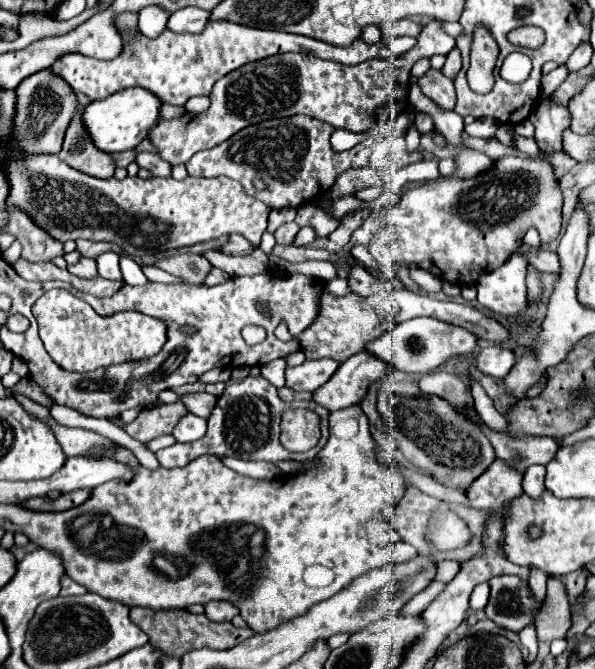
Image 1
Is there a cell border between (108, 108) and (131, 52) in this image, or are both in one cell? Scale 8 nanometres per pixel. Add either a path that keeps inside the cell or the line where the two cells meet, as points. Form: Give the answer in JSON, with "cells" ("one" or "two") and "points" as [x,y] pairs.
{"cells":"two","points":[[92,101],[104,100],[104,98],[114,95],[116,92],[139,86],[154,92],[156,96],[163,100],[163,104]]}

